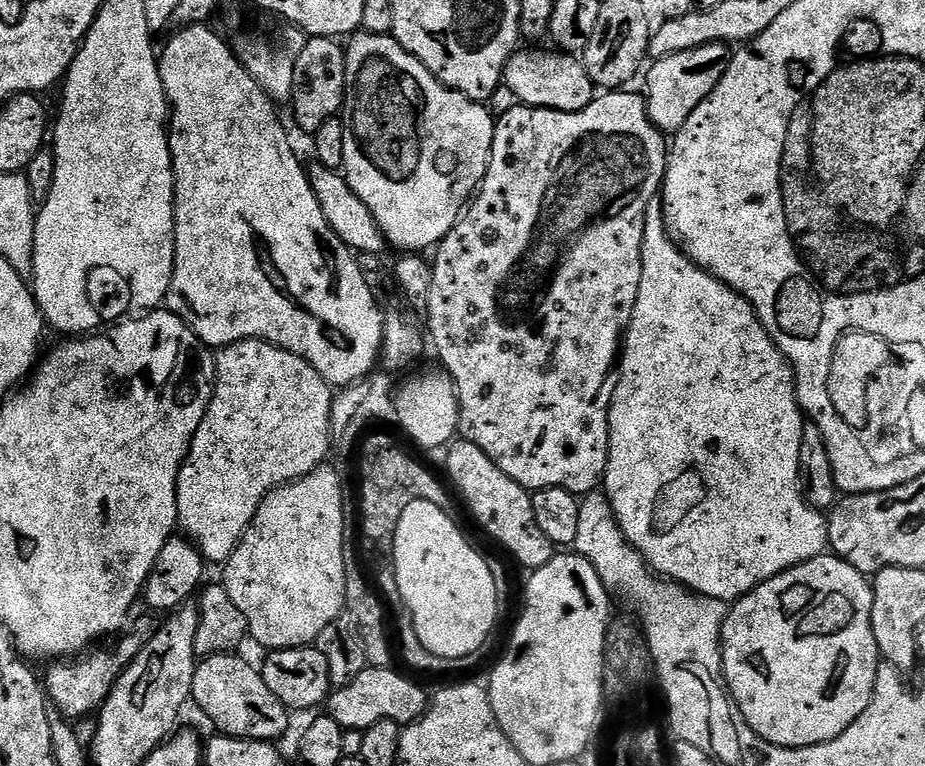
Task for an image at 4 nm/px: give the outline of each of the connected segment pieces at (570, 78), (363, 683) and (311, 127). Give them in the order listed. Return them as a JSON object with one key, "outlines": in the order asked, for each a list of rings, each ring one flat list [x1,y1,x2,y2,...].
{"outlines":[[[517,50,504,64,503,83,514,91,519,103,532,108,581,112,596,97,596,87,581,59,558,50]],[[361,667,360,672,346,686,336,688,326,701,326,714,345,730,363,730,374,722,392,720,407,726,416,720,430,703,429,693,424,693,412,680,407,680,395,667]],[[314,36,303,41,305,44,296,52,294,90,290,107,296,115,296,124,308,134,316,133,328,119,335,117,344,106,346,90,346,51,339,39,330,36]]]}

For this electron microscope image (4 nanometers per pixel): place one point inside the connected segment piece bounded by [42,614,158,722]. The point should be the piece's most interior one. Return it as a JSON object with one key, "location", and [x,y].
{"location":[80,685]}

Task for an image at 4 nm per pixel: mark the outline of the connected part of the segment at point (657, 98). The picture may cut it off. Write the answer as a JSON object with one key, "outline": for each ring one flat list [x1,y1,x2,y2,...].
{"outline":[[707,44,655,61,648,72,646,91,648,117,652,119,654,127,665,134,675,134,679,128,686,126,686,118,698,110,698,102,702,102,702,98,706,98,710,90,718,86,718,82,722,82,722,74,728,72,729,59,729,45]]}

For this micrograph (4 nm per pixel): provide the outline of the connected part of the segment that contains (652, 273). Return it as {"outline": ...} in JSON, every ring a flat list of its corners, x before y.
{"outline":[[660,198,652,200,650,206,646,206,642,238,642,282,638,286,632,320,622,341,618,372,621,372,620,380,615,381,612,405,608,408,608,465,604,471,602,491,608,497,622,534,653,573,669,581,679,582,699,596,735,602,788,568,812,560,815,556,825,555,829,547,825,513,807,503,805,489,801,487,799,451,806,417,800,411,796,397,796,373,762,326,752,303,718,278,704,272,686,253,681,252,680,245,668,235,664,221,664,201]]}

